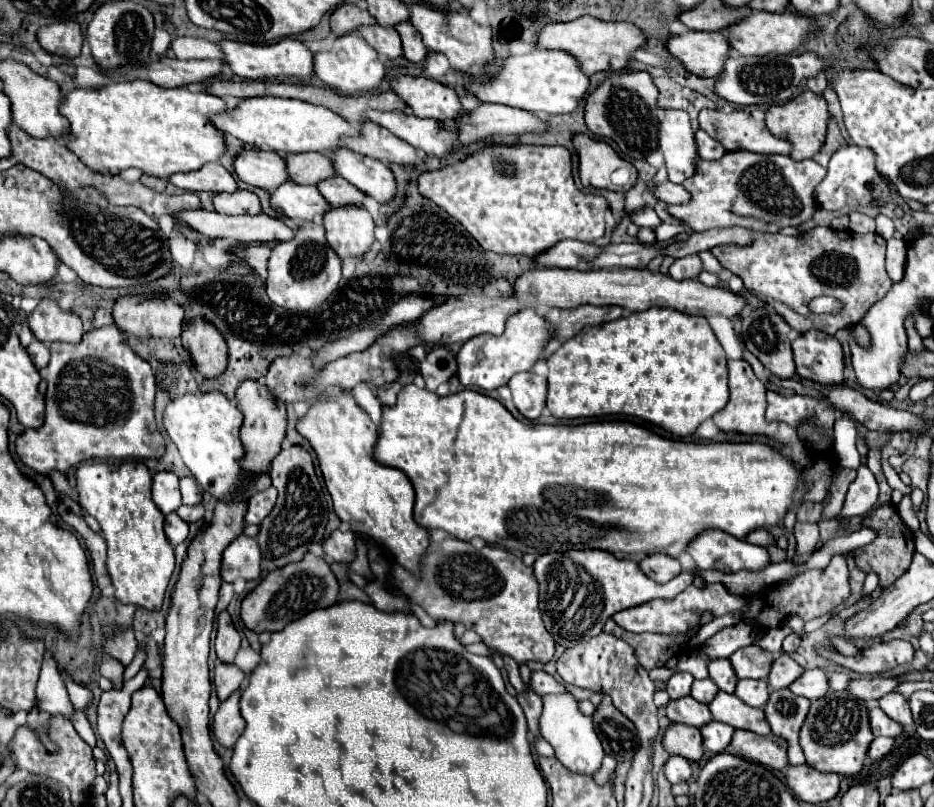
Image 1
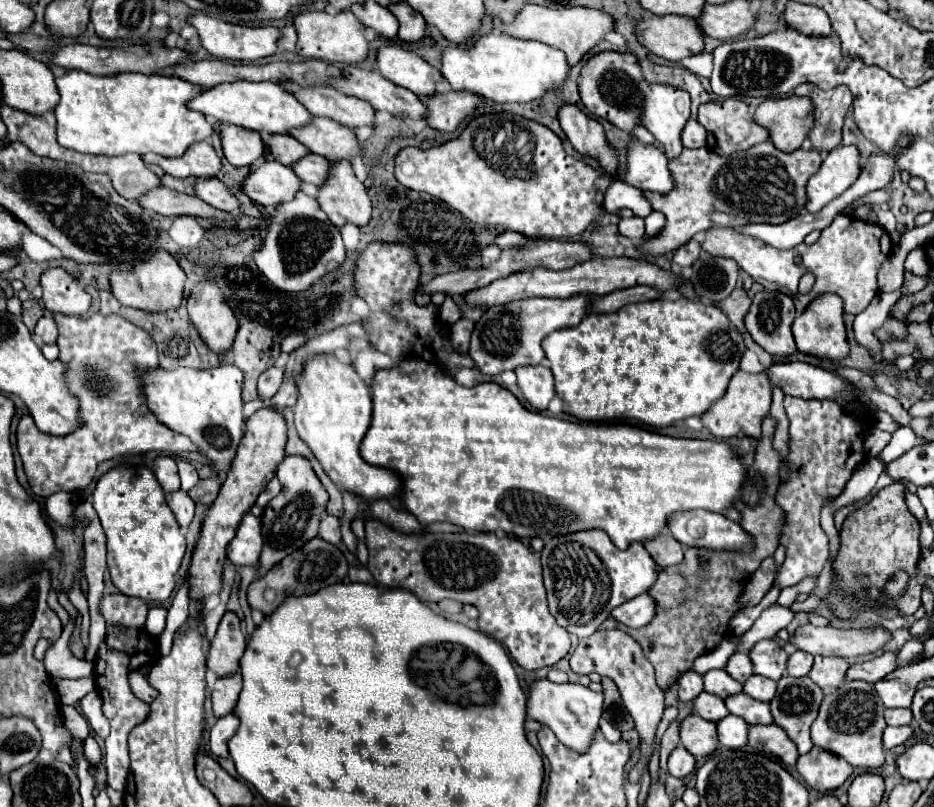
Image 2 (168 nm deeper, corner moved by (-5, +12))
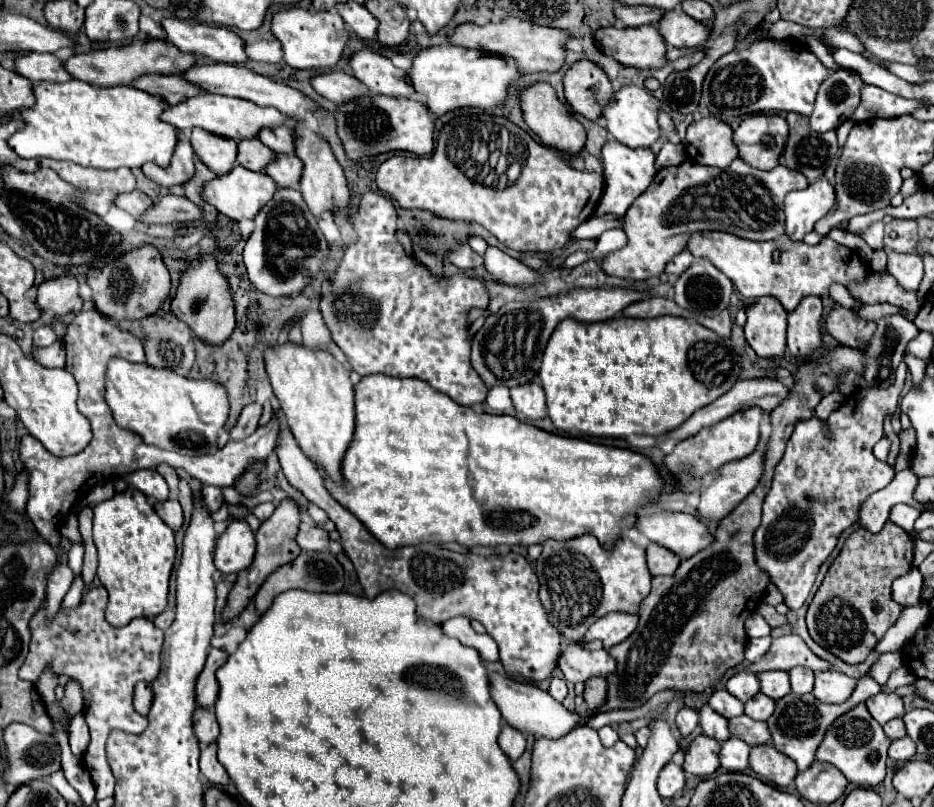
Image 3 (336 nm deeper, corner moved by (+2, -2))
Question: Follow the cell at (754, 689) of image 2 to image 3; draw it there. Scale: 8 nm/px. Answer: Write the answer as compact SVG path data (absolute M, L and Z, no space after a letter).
M757 693L753 699L745 703L745 715L749 715L755 721L767 721L775 711L775 701L769 699L763 693Z

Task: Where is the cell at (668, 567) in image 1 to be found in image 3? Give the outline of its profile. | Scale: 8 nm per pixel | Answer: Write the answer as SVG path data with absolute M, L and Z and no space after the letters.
M657 543L647 545L647 565L655 577L673 575L677 571L679 563L681 563L681 557L673 555L673 551L669 551L667 547L661 547Z

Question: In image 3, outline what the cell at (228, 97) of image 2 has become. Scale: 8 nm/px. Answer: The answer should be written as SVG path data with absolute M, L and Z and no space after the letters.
M199 93L195 97L189 97L173 107L167 107L161 113L161 119L181 131L201 127L213 135L227 137L227 139L253 139L257 137L257 131L261 127L273 127L273 125L283 125L287 123L287 115L273 107L259 107L251 101L237 99L237 97L225 97L225 95L209 95L209 93Z

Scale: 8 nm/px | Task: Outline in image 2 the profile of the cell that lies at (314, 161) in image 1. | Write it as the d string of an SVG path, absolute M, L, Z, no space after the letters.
M292 135L270 137L270 139L266 139L266 147L274 155L274 159L282 165L294 165L310 153L310 149L306 145L302 145L298 139L294 139Z

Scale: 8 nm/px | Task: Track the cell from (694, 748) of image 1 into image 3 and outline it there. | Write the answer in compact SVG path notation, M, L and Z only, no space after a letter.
M699 735L689 745L689 751L685 753L683 769L699 777L709 777L719 769L719 751L721 745L715 739L707 735Z

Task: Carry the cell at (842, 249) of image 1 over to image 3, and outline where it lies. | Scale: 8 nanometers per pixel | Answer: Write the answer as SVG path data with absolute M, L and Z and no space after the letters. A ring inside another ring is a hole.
M699 231L691 233L687 249L693 253L693 257L709 259L719 271L723 271L745 299L771 295L777 297L787 311L793 311L807 295L829 295L831 283L847 285L853 279L863 279L869 271L869 265L855 251L835 243L829 237L813 247L805 243L793 243L785 235L777 241L749 241L723 231ZM777 247L781 247L783 253L779 261L773 261L773 251Z

